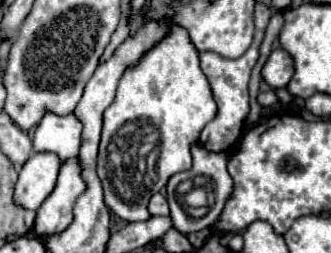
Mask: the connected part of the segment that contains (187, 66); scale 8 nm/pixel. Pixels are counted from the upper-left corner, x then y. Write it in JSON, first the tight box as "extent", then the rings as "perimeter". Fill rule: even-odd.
{"extent":[97,31,217,223],"perimeter":[[[171,31],[123,83],[119,83],[119,91],[115,103],[103,113],[103,133],[99,145],[99,159],[97,159],[97,175],[103,183],[105,203],[107,207],[127,223],[139,223],[151,219],[147,211],[147,199],[153,193],[159,193],[167,181],[181,171],[191,169],[191,145],[199,141],[199,133],[203,127],[215,117],[217,105],[211,95],[211,87],[207,77],[199,67],[199,57],[193,43],[187,39],[185,31]]]}

